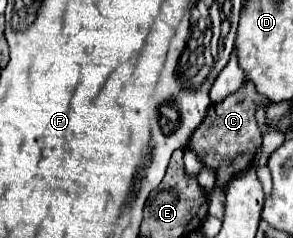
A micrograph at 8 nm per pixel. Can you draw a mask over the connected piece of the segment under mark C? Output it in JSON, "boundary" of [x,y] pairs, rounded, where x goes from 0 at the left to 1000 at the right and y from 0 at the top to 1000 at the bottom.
{"boundary":[[[833,340],[833,357],[778,399],[765,424],[730,433],[710,450],[710,475],[696,508],[676,525],[676,542],[655,559],[642,609],[628,626],[648,626],[676,651],[676,668],[730,718],[737,735],[737,786],[703,819],[710,836],[710,895],[737,920],[758,920],[765,903],[765,819],[771,819],[771,777],[785,769],[792,744],[812,727],[840,718],[874,651],[874,634],[894,609],[894,534],[874,508],[874,458],[881,450],[915,450],[915,408],[887,399],[874,366],[853,340]]]}

